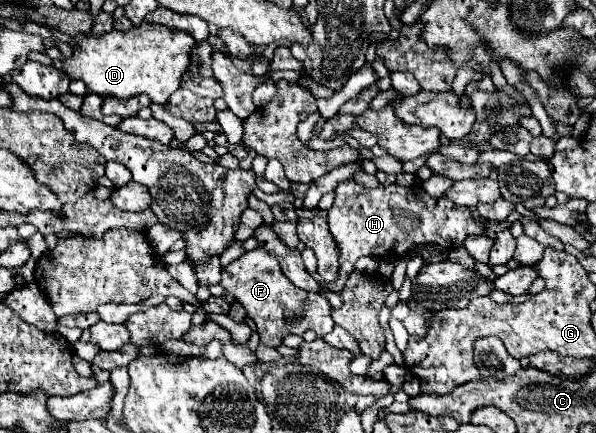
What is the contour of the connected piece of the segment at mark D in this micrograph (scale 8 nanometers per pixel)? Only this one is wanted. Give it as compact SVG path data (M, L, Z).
M145 23L145 31L139 31L137 27L133 27L129 31L113 29L107 35L93 35L93 33L73 35L73 43L71 43L73 55L67 63L63 63L61 71L65 71L69 81L83 81L91 93L101 95L101 97L129 99L133 95L145 93L145 95L149 95L149 99L153 103L165 103L171 97L171 93L175 93L179 89L181 75L191 65L189 49L193 45L195 45L195 39L191 35L187 35L185 31L173 31L169 27L161 27L161 25L153 25L153 23Z

